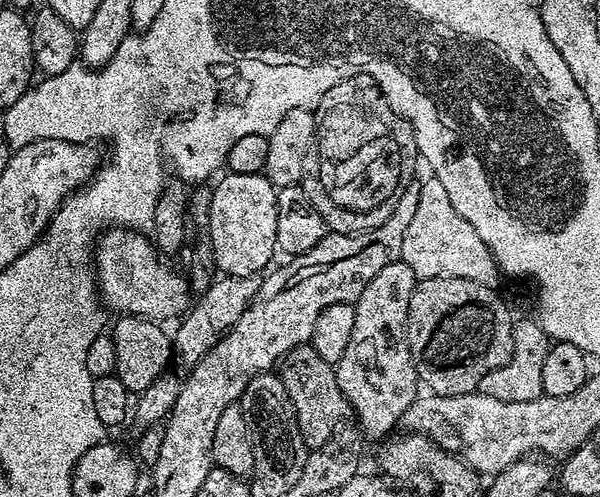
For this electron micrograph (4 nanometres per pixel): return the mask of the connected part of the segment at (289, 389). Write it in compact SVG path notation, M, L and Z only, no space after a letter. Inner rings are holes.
M311 344L295 346L289 354L285 354L278 366L278 373L282 384L286 384L286 392L294 404L294 412L298 416L298 428L302 432L302 440L309 444L332 444L336 433L344 426L348 414L350 418L350 407L342 388L338 388L338 376L333 363L322 360L318 352Z

